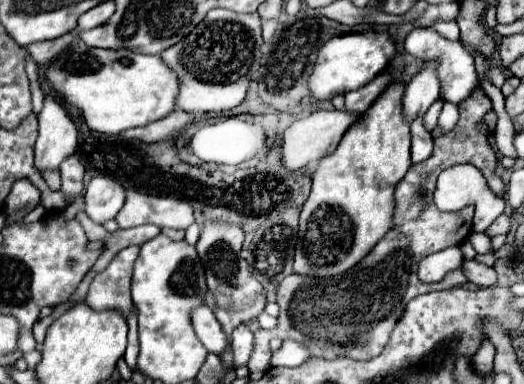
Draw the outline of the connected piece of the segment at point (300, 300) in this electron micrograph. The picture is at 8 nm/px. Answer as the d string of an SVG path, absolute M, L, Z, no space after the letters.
M477 90L459 106L459 120L463 120L463 128L459 124L449 134L443 134L439 128L433 130L433 154L425 162L413 164L409 168L409 174L401 180L401 184L397 184L393 230L389 230L389 234L381 242L377 242L377 246L353 270L329 280L319 278L319 284L315 284L315 278L301 278L299 274L291 274L289 278L285 278L285 282L281 282L281 286L277 288L277 304L281 314L279 324L273 330L277 338L295 340L307 346L311 356L327 360L333 360L337 356L369 360L381 354L409 300L425 292L449 288L419 282L417 262L433 252L465 242L471 234L473 208L469 206L459 212L443 214L433 202L435 180L445 168L473 162L473 166L479 168L481 174L487 178L489 188L497 196L505 194L503 180L495 174L497 156L487 142L487 128L481 122L489 110L491 100L481 90Z

